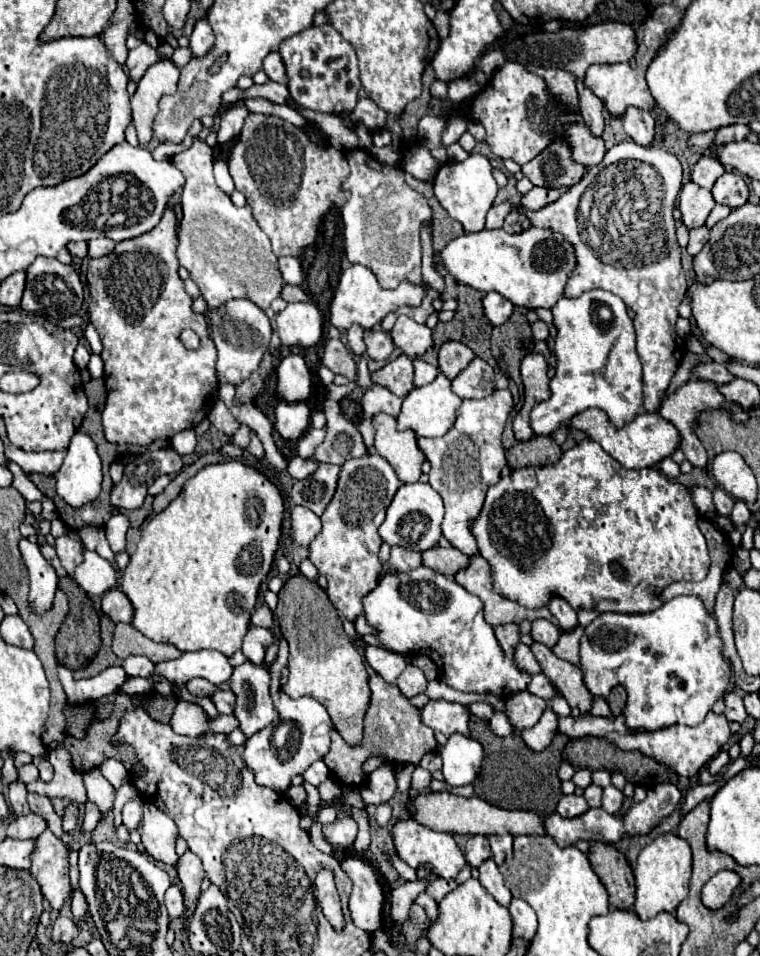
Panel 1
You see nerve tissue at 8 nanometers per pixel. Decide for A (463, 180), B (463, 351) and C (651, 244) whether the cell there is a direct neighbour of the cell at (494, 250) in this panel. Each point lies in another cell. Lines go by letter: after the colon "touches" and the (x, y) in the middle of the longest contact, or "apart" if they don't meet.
A: touches (474, 231)
B: apart
C: touches (569, 243)

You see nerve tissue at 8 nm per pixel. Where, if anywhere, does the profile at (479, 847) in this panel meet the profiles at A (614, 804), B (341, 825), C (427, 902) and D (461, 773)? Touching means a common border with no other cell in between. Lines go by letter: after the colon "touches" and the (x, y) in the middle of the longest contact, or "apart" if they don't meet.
A: apart
B: apart
C: apart
D: apart

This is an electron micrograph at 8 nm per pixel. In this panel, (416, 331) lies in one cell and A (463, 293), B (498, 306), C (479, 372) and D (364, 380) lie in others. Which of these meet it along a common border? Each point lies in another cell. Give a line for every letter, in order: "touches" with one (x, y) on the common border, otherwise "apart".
A: touches (432, 344)
B: apart
C: apart
D: apart

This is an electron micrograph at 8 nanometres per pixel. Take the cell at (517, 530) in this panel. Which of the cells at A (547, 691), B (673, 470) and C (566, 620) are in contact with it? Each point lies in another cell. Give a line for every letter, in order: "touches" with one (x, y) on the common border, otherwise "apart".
A: apart
B: touches (662, 473)
C: touches (564, 598)

